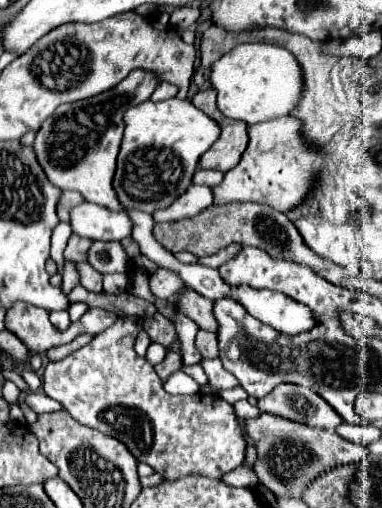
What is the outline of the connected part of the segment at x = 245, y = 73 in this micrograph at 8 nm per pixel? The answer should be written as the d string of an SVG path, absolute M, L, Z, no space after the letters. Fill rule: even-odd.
M242 43L212 65L212 87L218 91L218 109L248 125L290 115L304 95L302 69L296 57L276 45Z

